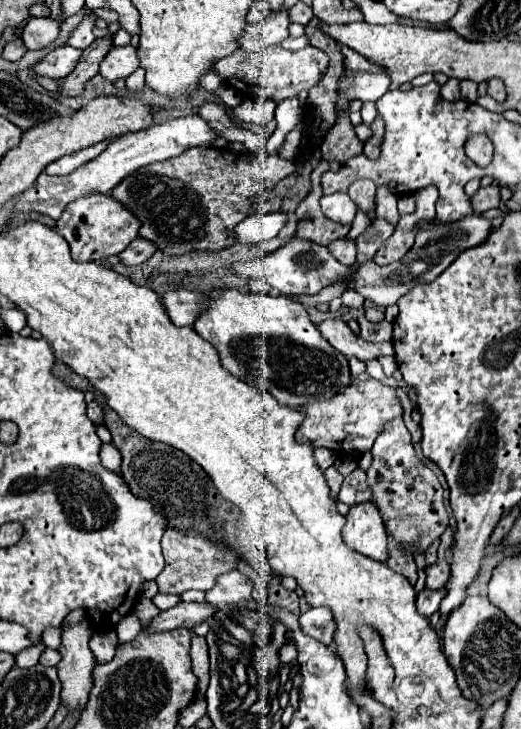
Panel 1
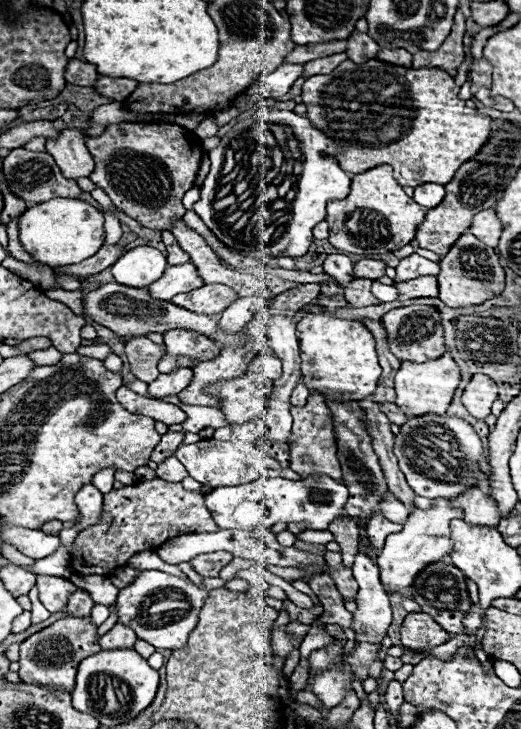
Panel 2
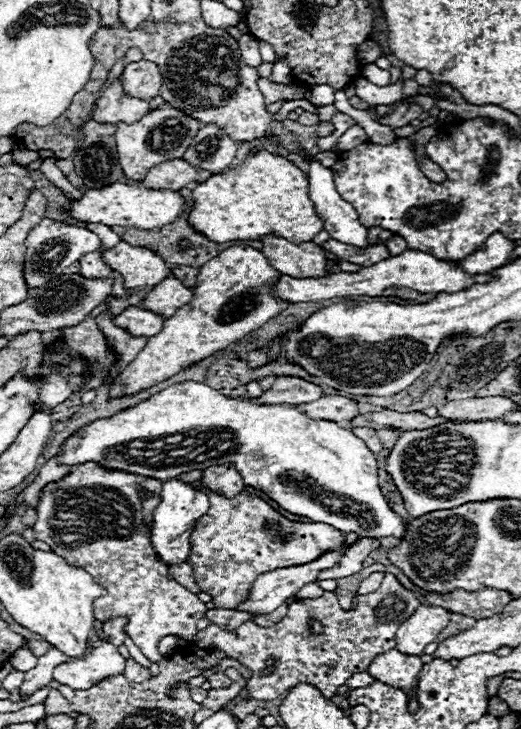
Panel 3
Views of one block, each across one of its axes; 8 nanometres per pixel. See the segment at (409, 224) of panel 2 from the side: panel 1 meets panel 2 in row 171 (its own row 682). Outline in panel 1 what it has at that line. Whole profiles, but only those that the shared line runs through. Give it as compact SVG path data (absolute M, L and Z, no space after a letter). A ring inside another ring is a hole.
M360 628L360 636L364 640L364 648L366 648L366 654L368 654L366 686L372 688L374 696L382 704L392 708L392 706L396 706L396 694L392 690L394 668L390 666L386 652L382 648L382 642L378 640L378 634L372 628Z

